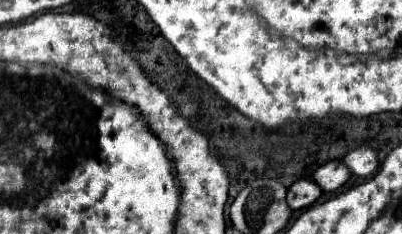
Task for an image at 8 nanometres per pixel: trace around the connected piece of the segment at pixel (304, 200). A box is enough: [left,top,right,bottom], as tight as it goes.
[287,179,321,209]

